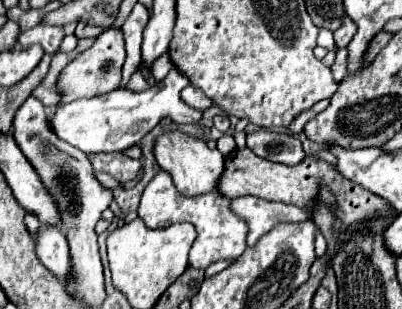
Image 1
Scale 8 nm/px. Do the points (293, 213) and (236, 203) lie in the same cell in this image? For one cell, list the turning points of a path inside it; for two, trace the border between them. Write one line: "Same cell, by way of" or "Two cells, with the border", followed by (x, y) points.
Same cell, by way of (238, 205)

